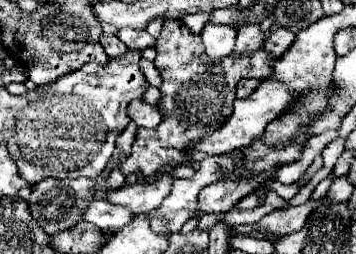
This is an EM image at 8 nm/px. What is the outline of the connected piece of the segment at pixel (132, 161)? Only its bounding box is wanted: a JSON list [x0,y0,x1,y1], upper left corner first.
[121,18,277,176]

